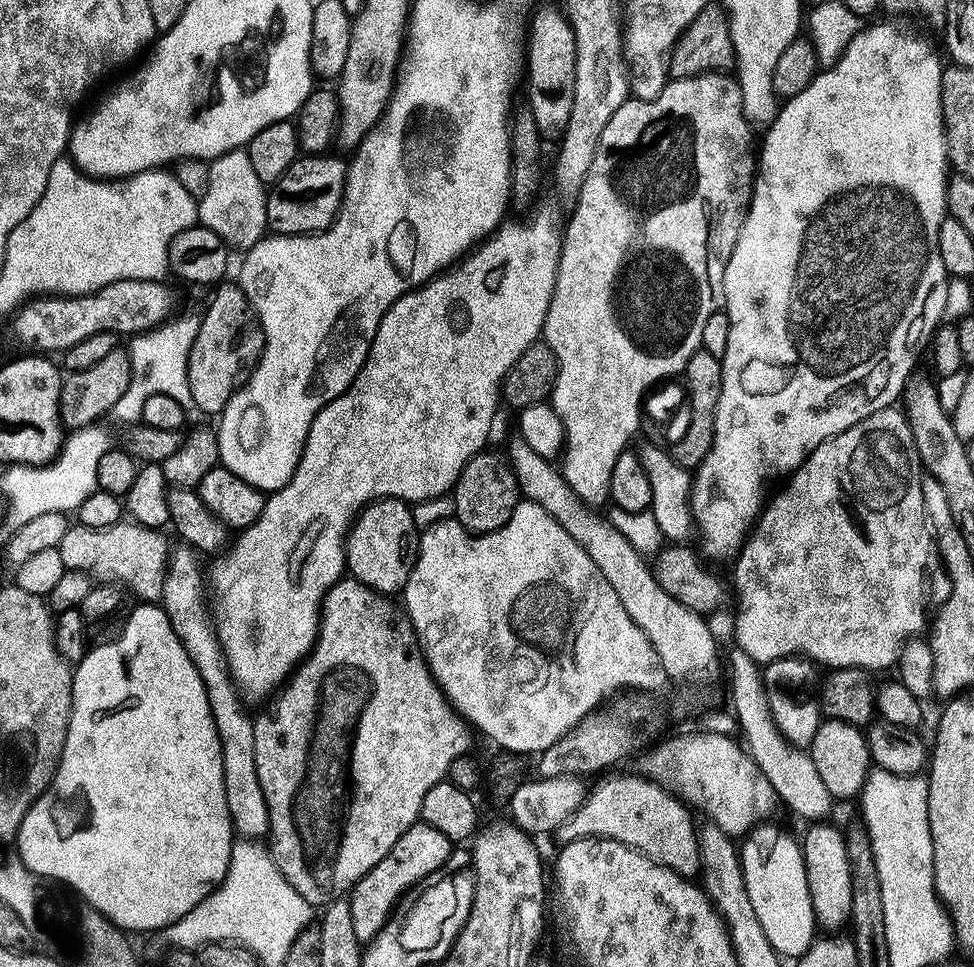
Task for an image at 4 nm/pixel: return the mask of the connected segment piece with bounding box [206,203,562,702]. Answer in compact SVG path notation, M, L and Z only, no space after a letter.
M542 204L531 213L533 216L525 224L519 224L516 220L510 221L511 219L501 223L500 227L487 240L477 244L475 249L469 252L463 260L449 268L447 272L441 272L434 279L426 281L422 287L415 288L413 292L405 292L402 298L398 298L398 302L394 302L394 306L390 306L390 310L384 312L378 330L372 339L370 350L366 354L366 362L360 368L354 382L314 418L304 443L304 453L300 455L300 461L290 482L286 482L284 488L279 488L277 492L271 493L265 499L264 509L256 522L243 529L237 535L240 537L236 541L233 539L230 547L221 551L212 560L217 559L212 564L212 573L207 573L206 580L210 585L210 600L214 605L216 637L220 640L224 657L228 660L228 669L232 671L232 680L236 683L241 697L245 701L264 699L267 701L296 671L304 657L315 646L316 637L320 634L324 596L345 575L344 541L348 539L348 530L361 510L368 507L373 500L385 498L417 496L415 499L421 502L443 497L445 494L451 493L456 479L466 466L466 462L470 462L472 456L485 451L487 444L484 443L487 442L488 435L492 432L492 419L496 416L496 403L499 405L502 400L501 384L504 381L504 376L518 362L523 351L541 339L550 298L554 294L556 267L560 261L562 216L560 220L559 214L550 205Z

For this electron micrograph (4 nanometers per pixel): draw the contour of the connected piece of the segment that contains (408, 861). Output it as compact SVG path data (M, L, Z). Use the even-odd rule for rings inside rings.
M423 822L412 824L410 830L406 830L406 834L398 838L398 842L394 842L390 854L386 854L386 858L382 858L378 866L371 868L350 893L350 914L354 918L354 934L358 934L361 942L373 940L384 929L384 923L393 915L397 905L405 899L406 893L439 872L448 861L453 847L453 841L448 840L446 834L441 834L434 830L434 826Z

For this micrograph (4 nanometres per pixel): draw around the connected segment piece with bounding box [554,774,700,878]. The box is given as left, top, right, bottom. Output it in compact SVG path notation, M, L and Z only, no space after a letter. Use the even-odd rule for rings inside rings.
M612 776L589 791L577 812L557 828L554 836L565 845L572 840L617 840L643 852L651 860L666 865L685 878L700 871L700 841L697 825L692 825L689 809L668 788L636 776Z

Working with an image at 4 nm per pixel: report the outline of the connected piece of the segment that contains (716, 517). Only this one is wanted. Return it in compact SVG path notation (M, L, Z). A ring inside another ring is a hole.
M872 24L869 28L867 25L867 27L852 39L848 49L844 51L844 55L835 64L831 65L827 70L817 71L810 84L801 93L785 99L782 107L776 113L775 120L767 125L765 132L768 133L764 136L764 145L759 145L758 148L758 171L752 190L752 205L748 207L748 217L744 219L744 225L738 234L738 242L730 254L730 262L726 262L722 308L723 311L728 313L730 342L726 342L726 354L722 358L724 365L722 394L718 398L718 410L716 411L714 426L712 427L714 438L712 439L712 445L706 454L706 458L694 470L692 477L692 518L695 527L698 529L698 536L700 532L701 538L704 539L704 552L712 560L724 560L727 556L732 558L739 553L744 540L744 535L742 536L742 534L747 524L749 523L749 527L762 511L760 487L763 486L764 480L770 479L771 476L785 475L784 477L787 477L808 459L808 455L815 448L822 446L822 442L834 438L834 434L842 434L842 430L846 430L850 426L862 422L862 418L866 418L878 410L893 407L901 399L904 383L914 375L915 368L912 367L915 366L916 359L920 356L920 351L923 348L925 351L932 333L936 331L938 325L945 319L944 307L948 304L948 283L950 283L950 277L946 266L942 266L942 254L938 254L938 226L942 226L948 206L946 202L946 186L948 185L950 175L950 165L948 162L948 147L944 141L944 119L942 118L942 106L940 105L940 73L942 71L942 63L940 64L941 53L938 51L938 48L937 52L935 46L926 37L915 36L914 33L907 32L904 28L895 28L892 24Z

